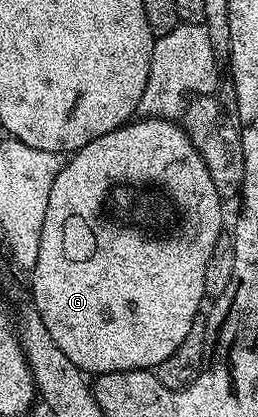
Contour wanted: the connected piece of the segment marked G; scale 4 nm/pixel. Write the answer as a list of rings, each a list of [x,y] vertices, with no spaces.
[[[158,115],[130,120],[128,123],[119,126],[115,131],[87,143],[87,147],[77,150],[62,164],[59,175],[55,179],[55,187],[51,187],[51,199],[47,199],[47,215],[43,218],[43,239],[39,239],[39,263],[35,263],[35,267],[31,271],[31,277],[33,277],[33,301],[31,301],[31,305],[43,319],[47,331],[51,331],[51,339],[55,339],[55,347],[59,347],[59,351],[63,351],[63,355],[67,355],[67,359],[71,359],[71,363],[75,363],[75,367],[79,367],[89,375],[122,373],[132,369],[156,370],[157,365],[163,363],[163,359],[167,359],[167,355],[171,355],[171,351],[175,351],[175,347],[179,347],[179,343],[183,343],[183,339],[187,339],[187,331],[191,331],[194,321],[198,320],[200,313],[197,312],[201,309],[201,300],[205,301],[207,297],[204,291],[204,275],[206,274],[209,256],[212,255],[217,241],[223,237],[223,231],[221,231],[223,198],[211,179],[211,171],[207,171],[207,163],[203,163],[199,151],[191,143],[191,139],[186,135],[184,128],[178,122],[176,125],[173,121],[164,121],[163,117]]]

